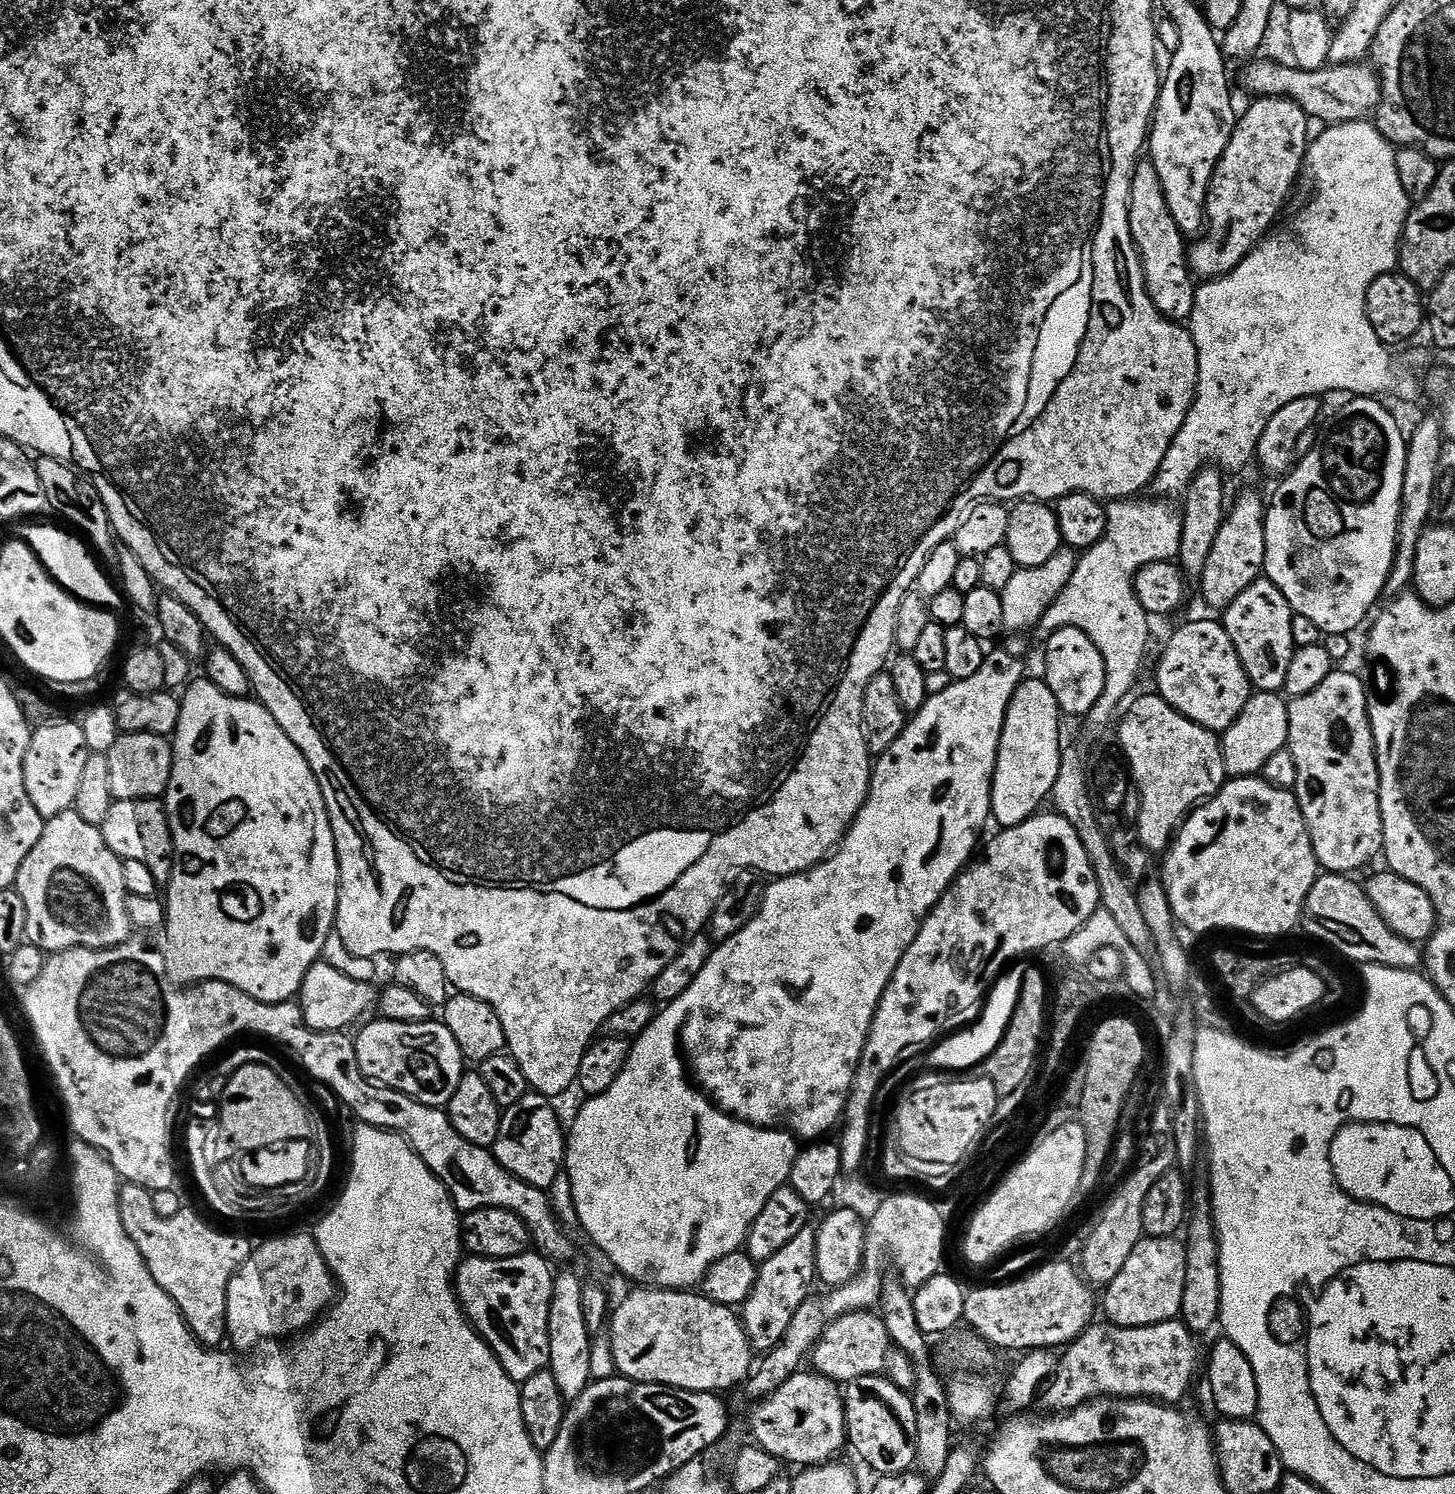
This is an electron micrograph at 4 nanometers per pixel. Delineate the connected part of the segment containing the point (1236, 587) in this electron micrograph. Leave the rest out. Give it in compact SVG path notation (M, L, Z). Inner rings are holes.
M1244 496L1236 505L1231 505L1225 515L1224 525L1218 530L1218 538L1214 538L1214 550L1210 550L1210 558L1206 558L1204 573L1198 578L1200 592L1204 600L1212 608L1227 610L1232 607L1242 593L1249 591L1256 579L1261 579L1266 554L1266 538L1264 537L1265 501L1256 496Z

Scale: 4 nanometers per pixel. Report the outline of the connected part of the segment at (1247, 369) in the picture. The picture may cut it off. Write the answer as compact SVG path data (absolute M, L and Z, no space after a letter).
M1357 122L1352 124L1334 125L1325 127L1316 141L1309 143L1303 167L1306 169L1306 180L1312 183L1312 201L1292 220L1292 225L1285 232L1269 235L1260 241L1256 251L1242 261L1242 263L1229 272L1227 276L1208 282L1205 288L1195 289L1196 301L1192 304L1192 319L1190 331L1194 346L1197 348L1198 374L1196 399L1184 420L1183 426L1178 430L1174 442L1170 446L1172 456L1168 457L1168 464L1180 464L1184 472L1180 476L1193 476L1192 468L1199 472L1205 471L1209 466L1215 466L1221 473L1240 472L1249 463L1253 463L1256 447L1262 438L1262 430L1274 414L1292 402L1311 400L1328 396L1331 392L1345 392L1348 398L1380 398L1383 392L1392 392L1396 388L1396 376L1392 373L1392 360L1388 357L1389 349L1380 343L1372 327L1368 324L1368 311L1366 310L1366 294L1370 286L1378 278L1389 275L1397 267L1398 253L1404 234L1405 209L1396 208L1396 196L1388 189L1386 181L1380 177L1380 168L1376 165L1376 156L1372 153L1372 144L1378 140L1377 133L1368 124Z

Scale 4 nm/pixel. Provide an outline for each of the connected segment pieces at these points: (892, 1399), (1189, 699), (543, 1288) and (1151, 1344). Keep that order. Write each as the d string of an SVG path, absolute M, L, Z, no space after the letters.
M884 1374L851 1380L850 1383L843 1385L842 1395L844 1398L844 1431L847 1447L849 1449L852 1447L874 1471L881 1472L884 1478L903 1477L913 1467L916 1458L916 1446L910 1435L910 1429L915 1422L911 1395L900 1389L899 1386L892 1384L889 1377Z
M1219 623L1182 629L1156 668L1156 684L1160 699L1173 712L1208 732L1226 733L1250 704L1248 676Z
M532 1250L501 1260L469 1255L461 1259L454 1277L464 1315L492 1347L505 1374L517 1382L545 1371L550 1362L548 1319L554 1272L543 1259L547 1260Z
M1169 1322L1167 1324L1159 1324L1158 1326L1152 1326L1150 1328L1114 1328L1111 1326L1103 1326L1104 1328L1096 1328L1097 1326L1089 1327L1087 1332L1084 1332L1078 1339L1072 1341L1063 1349L1062 1355L1059 1357L1057 1366L1054 1373L1052 1373L1050 1379L1047 1381L1046 1387L1042 1392L1042 1399L1044 1398L1044 1404L1049 1409L1047 1410L1052 1414L1067 1414L1080 1408L1083 1404L1089 1402L1100 1402L1105 1398L1111 1398L1114 1400L1131 1400L1131 1401L1147 1401L1147 1402L1163 1402L1168 1406L1179 1405L1179 1400L1183 1398L1188 1392L1188 1387L1193 1387L1194 1381L1198 1376L1198 1364L1196 1368L1196 1359L1199 1358L1200 1352L1196 1349L1196 1344L1193 1335L1187 1328L1181 1326L1176 1322Z

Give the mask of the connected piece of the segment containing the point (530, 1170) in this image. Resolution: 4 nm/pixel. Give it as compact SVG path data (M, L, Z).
M529 1094L514 1102L514 1106L503 1109L498 1138L490 1149L511 1176L545 1190L551 1189L553 1182L562 1174L566 1143L565 1129L560 1129L560 1120L548 1104L551 1104L549 1097Z

